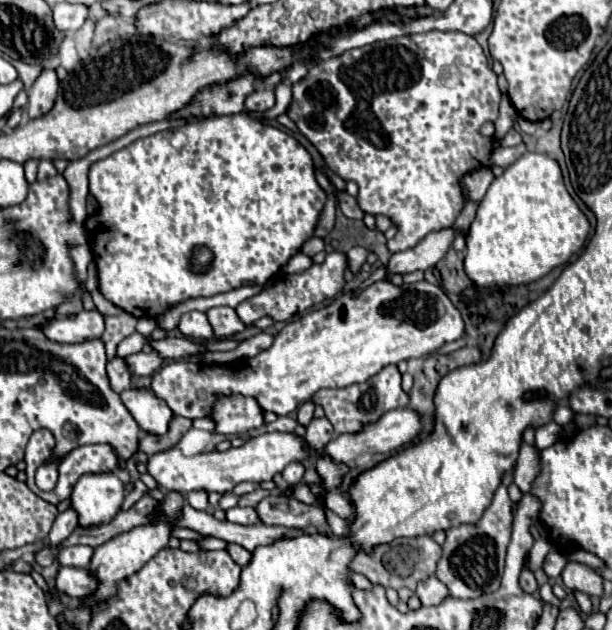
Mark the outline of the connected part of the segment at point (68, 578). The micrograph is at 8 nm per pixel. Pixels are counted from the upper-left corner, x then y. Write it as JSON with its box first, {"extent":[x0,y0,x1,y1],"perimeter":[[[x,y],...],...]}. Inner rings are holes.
{"extent":[55,568,99,598],"perimeter":[[[61,568],[55,588],[71,598],[85,598],[97,590],[99,582],[89,568]]]}

